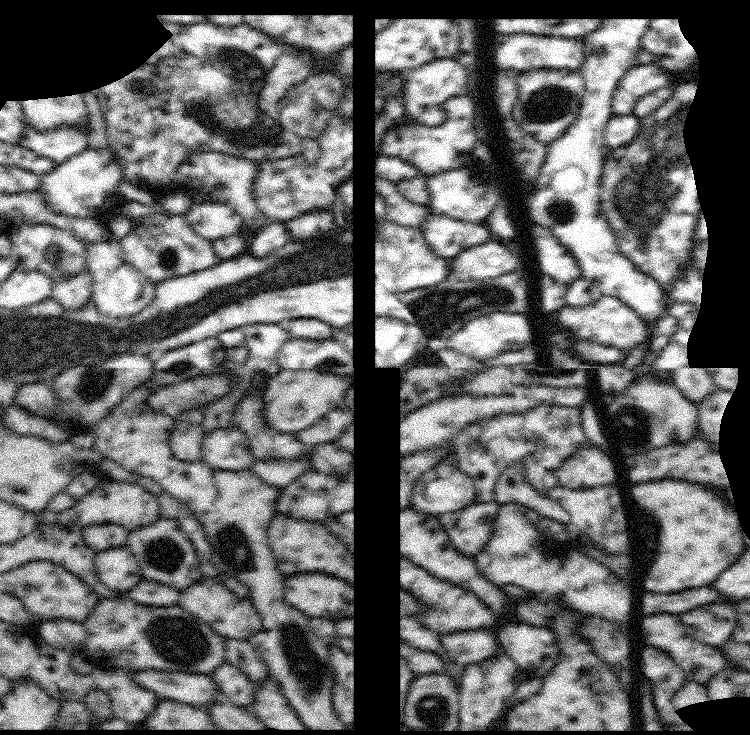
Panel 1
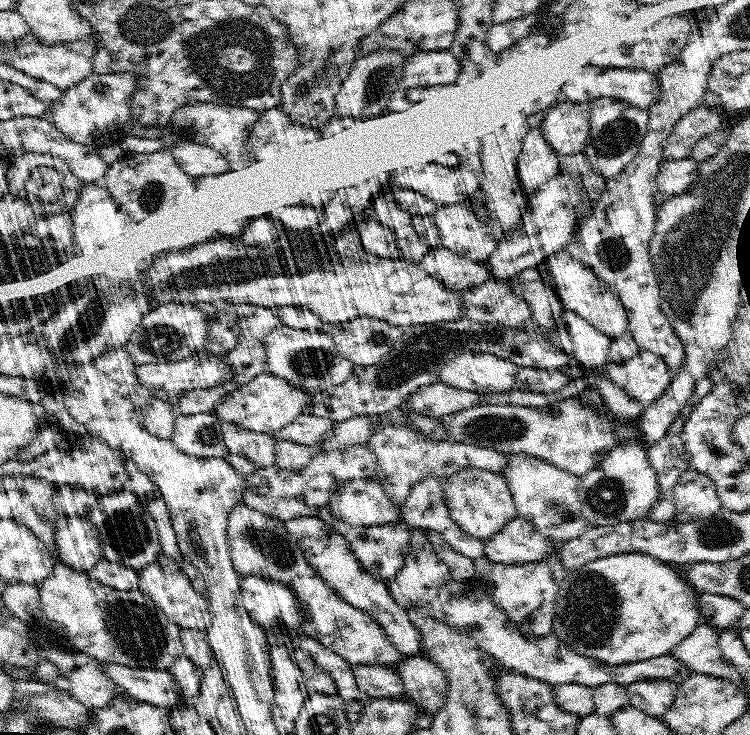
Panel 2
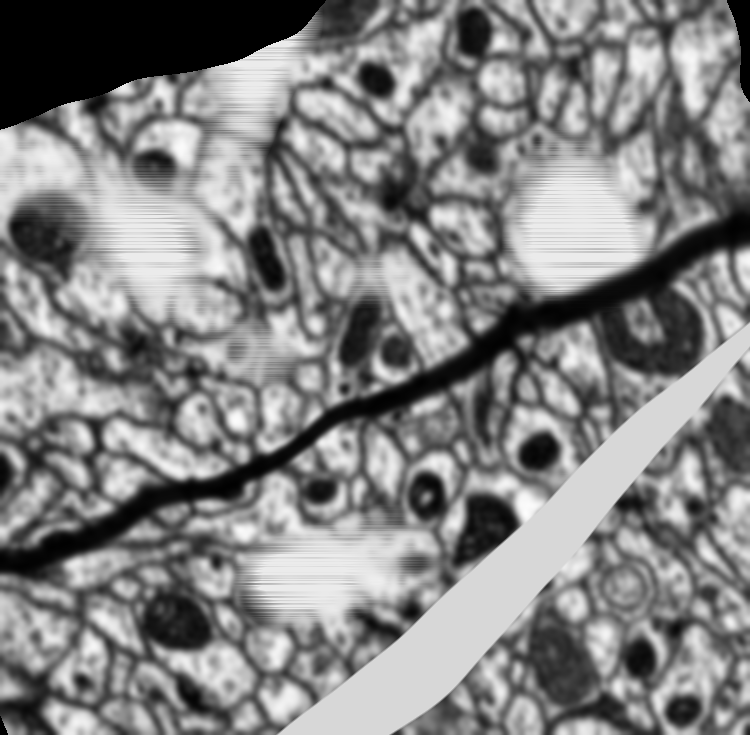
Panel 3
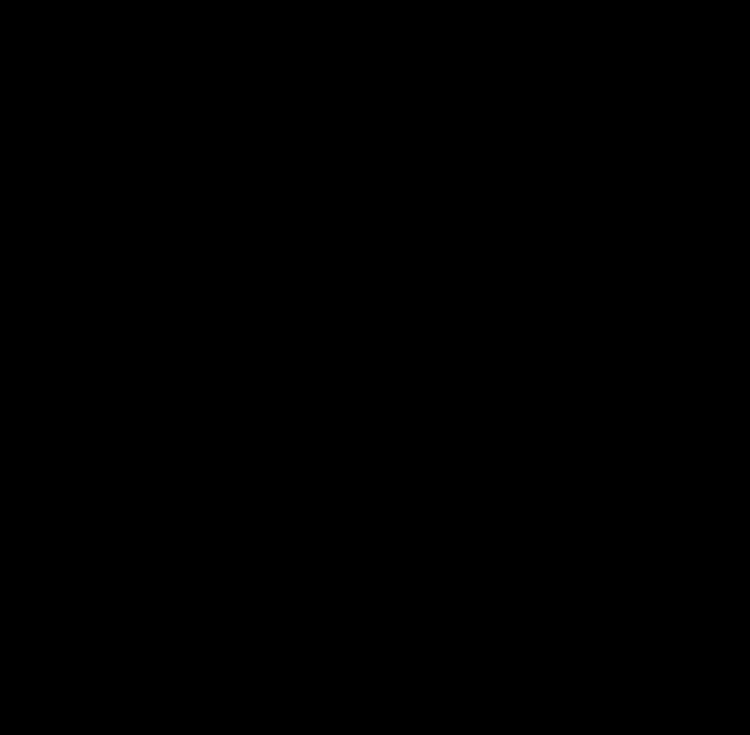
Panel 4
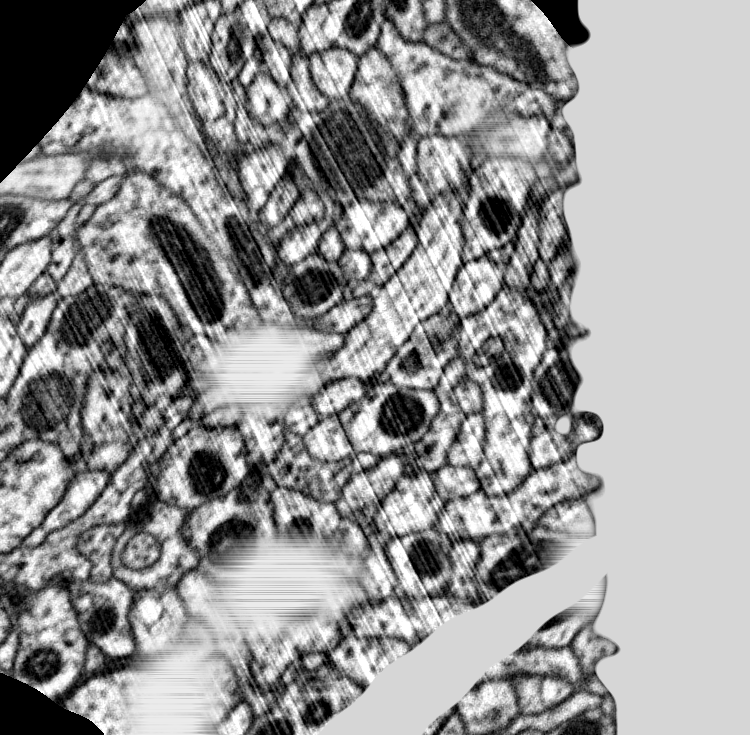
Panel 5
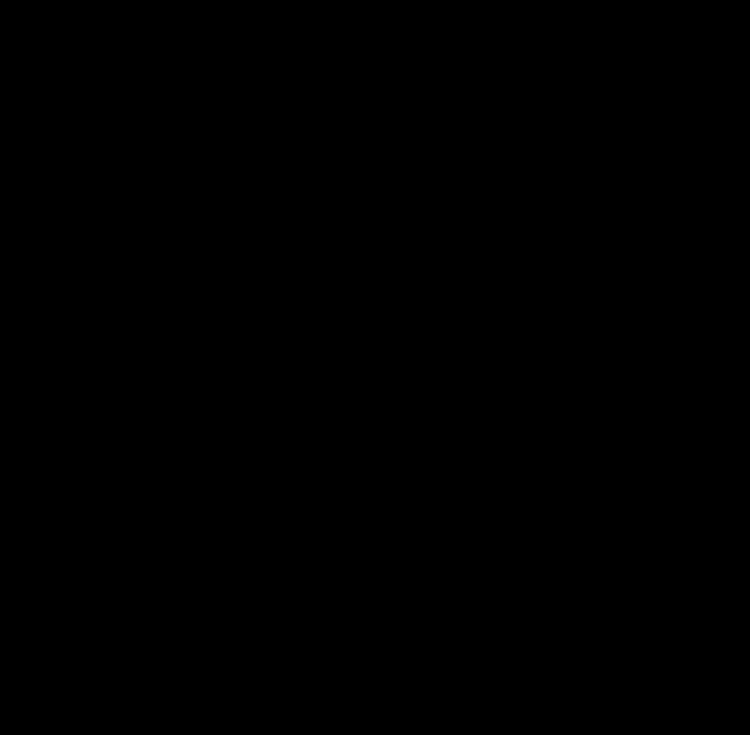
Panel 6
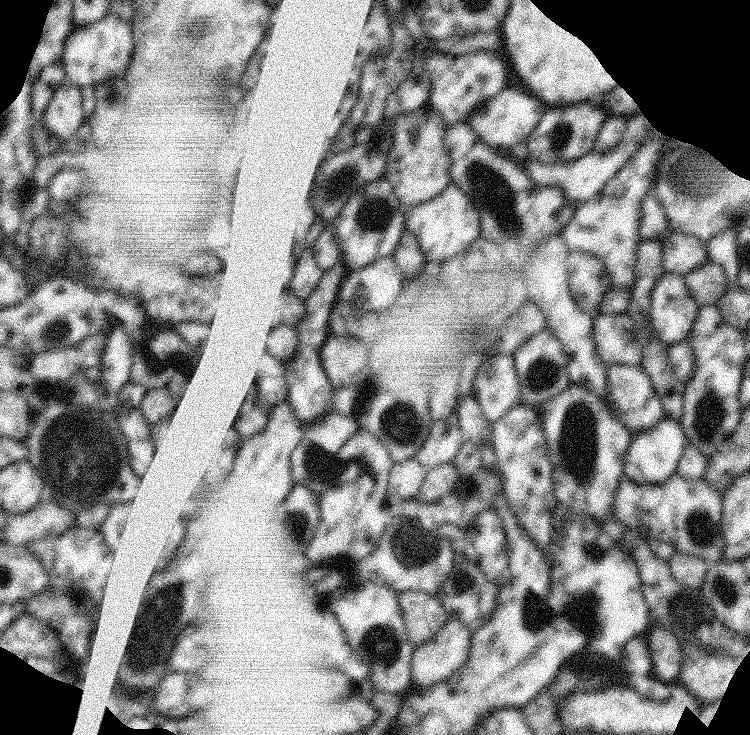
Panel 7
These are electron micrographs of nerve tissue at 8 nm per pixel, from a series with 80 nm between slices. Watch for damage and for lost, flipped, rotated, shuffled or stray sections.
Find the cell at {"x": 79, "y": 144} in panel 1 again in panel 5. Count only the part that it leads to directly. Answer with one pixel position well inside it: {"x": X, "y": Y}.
{"x": 19, "y": 497}

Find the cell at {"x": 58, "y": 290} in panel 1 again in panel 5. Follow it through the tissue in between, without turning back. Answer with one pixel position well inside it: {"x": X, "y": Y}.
{"x": 199, "y": 592}

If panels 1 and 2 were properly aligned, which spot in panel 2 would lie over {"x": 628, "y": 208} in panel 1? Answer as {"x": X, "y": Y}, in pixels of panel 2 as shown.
{"x": 673, "y": 262}

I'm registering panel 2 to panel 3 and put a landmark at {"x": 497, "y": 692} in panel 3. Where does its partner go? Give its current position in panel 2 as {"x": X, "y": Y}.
{"x": 14, "y": 355}

